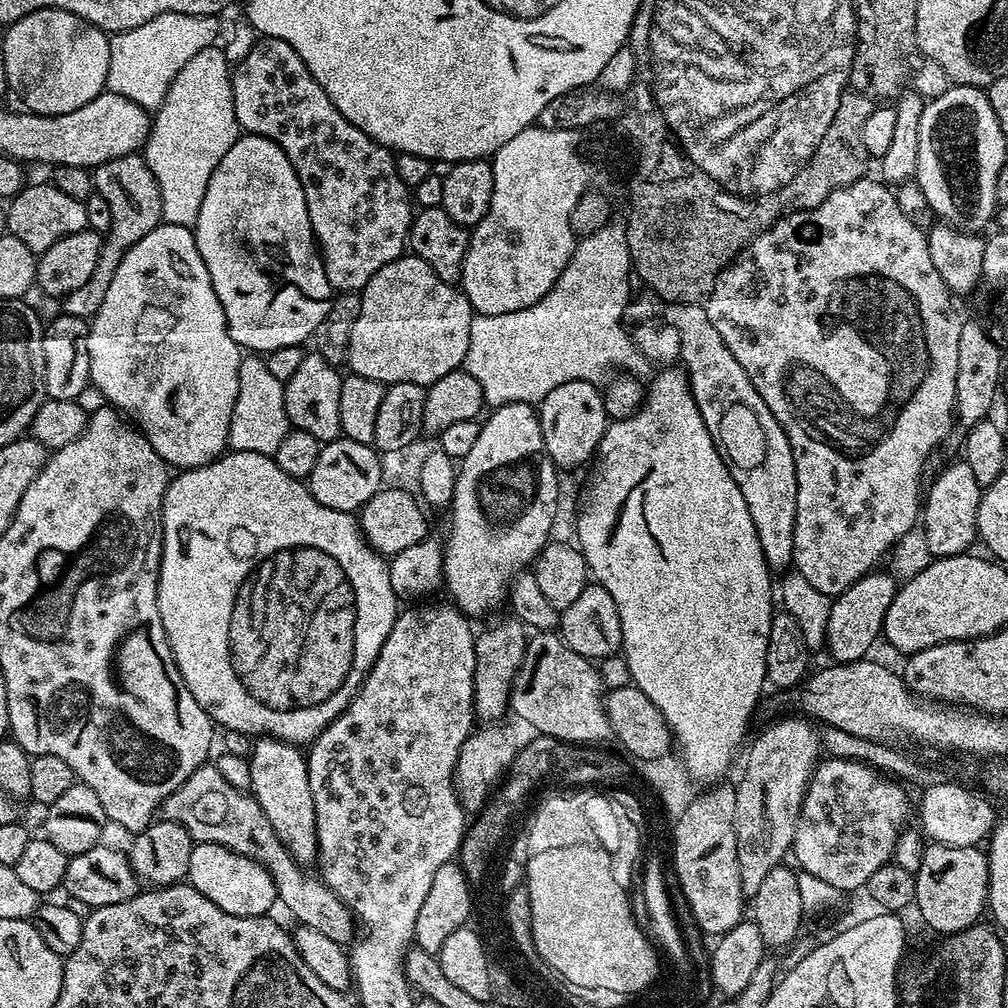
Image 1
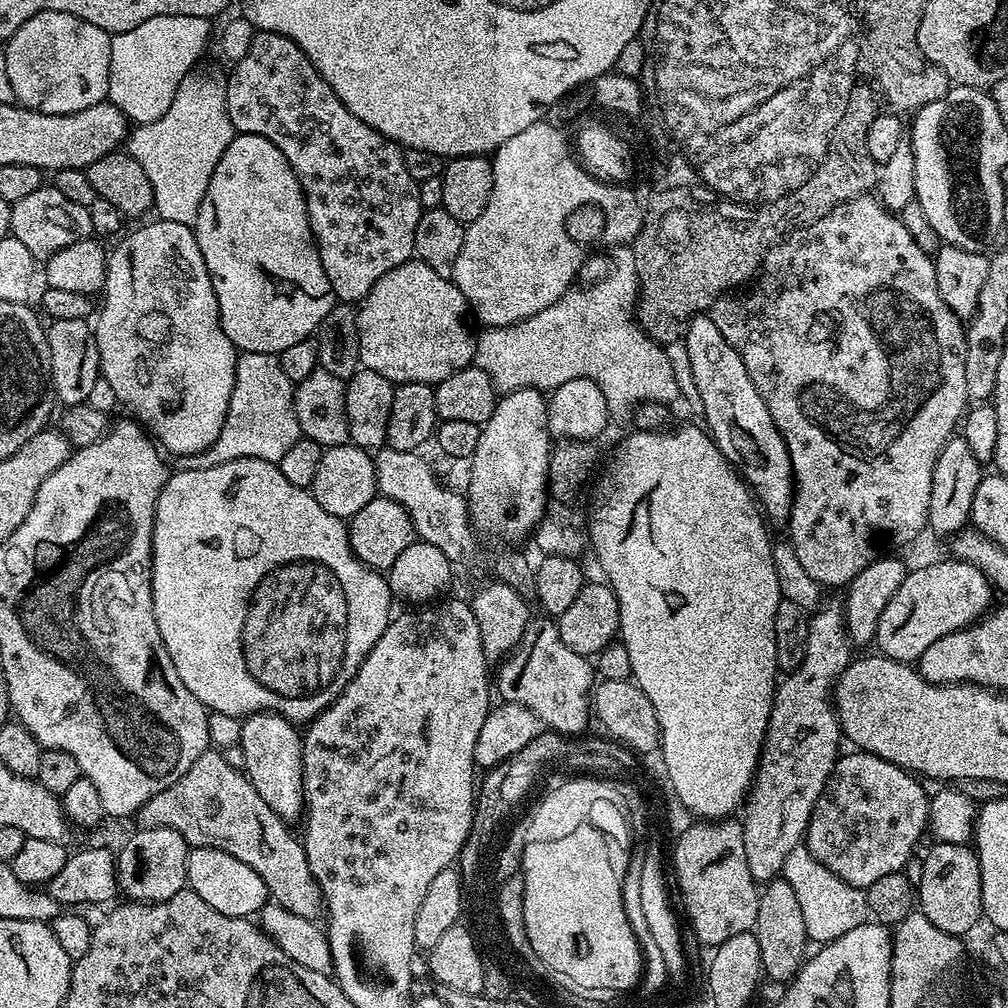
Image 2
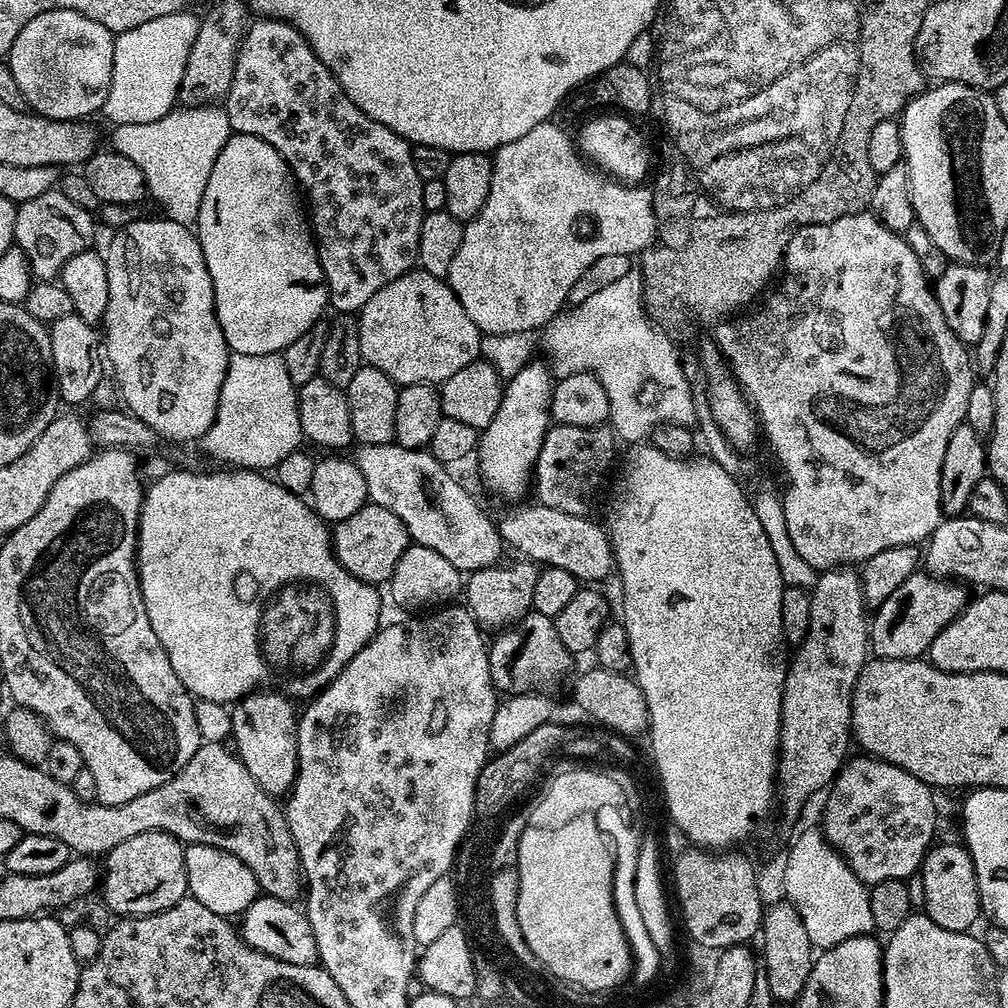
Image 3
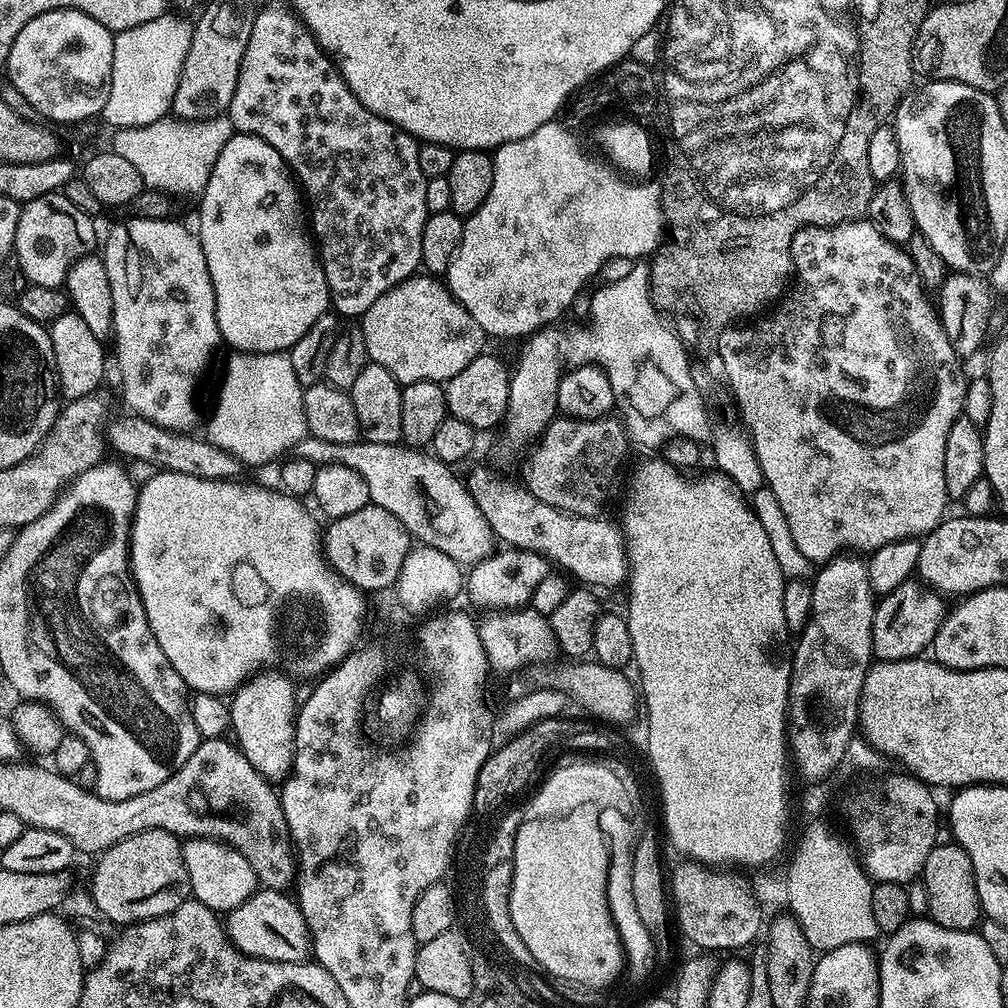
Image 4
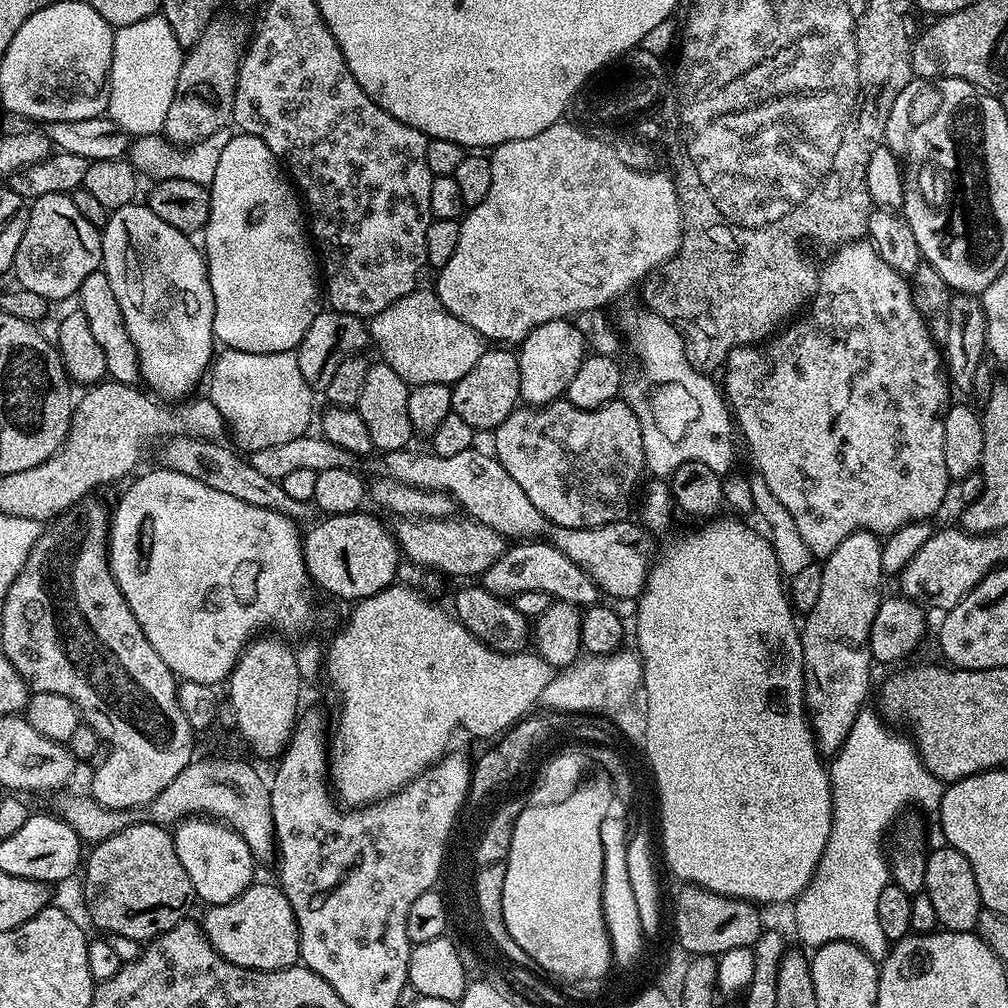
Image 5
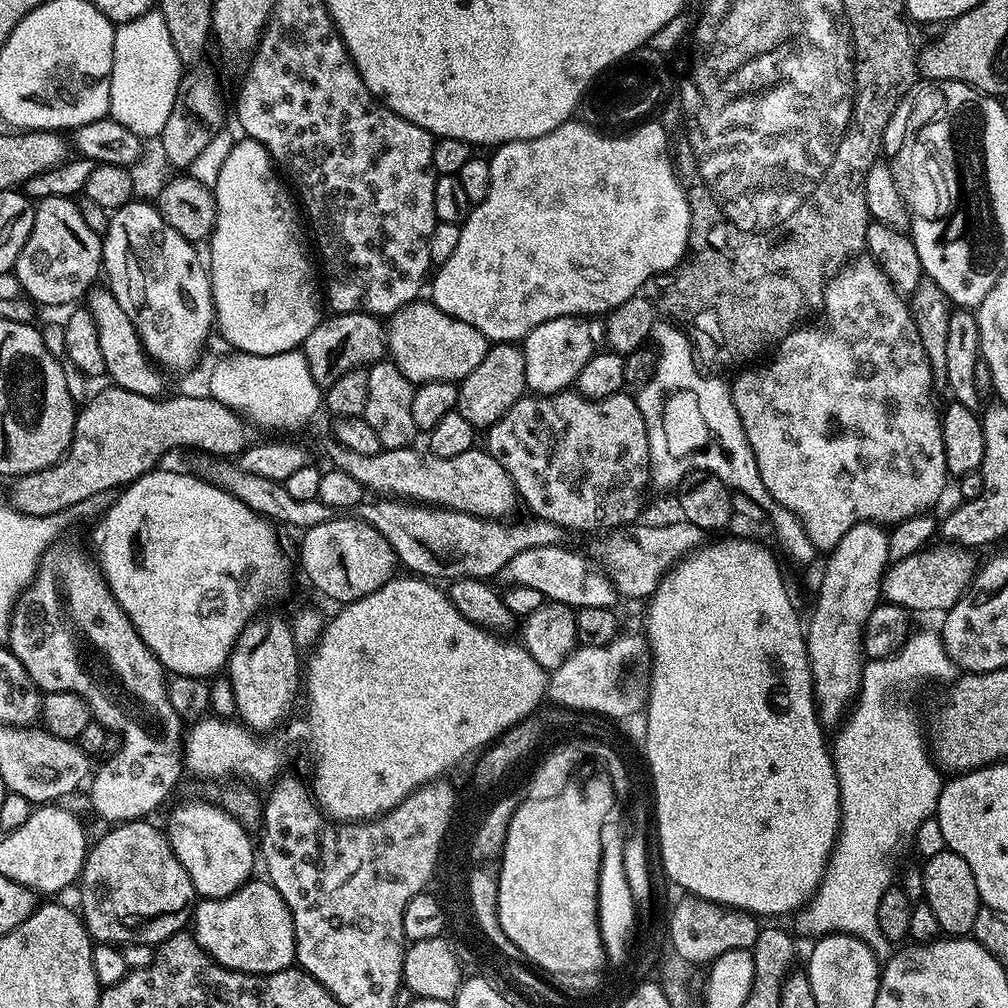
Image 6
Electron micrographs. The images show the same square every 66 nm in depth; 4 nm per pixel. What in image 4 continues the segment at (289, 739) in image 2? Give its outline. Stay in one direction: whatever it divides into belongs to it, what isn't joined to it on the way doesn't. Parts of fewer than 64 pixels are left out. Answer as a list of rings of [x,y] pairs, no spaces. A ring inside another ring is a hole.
[[[260,670],[249,676],[230,696],[230,732],[234,743],[246,762],[269,782],[283,781],[292,771],[298,711],[298,696],[296,700],[296,688],[292,683],[293,677],[283,671]]]

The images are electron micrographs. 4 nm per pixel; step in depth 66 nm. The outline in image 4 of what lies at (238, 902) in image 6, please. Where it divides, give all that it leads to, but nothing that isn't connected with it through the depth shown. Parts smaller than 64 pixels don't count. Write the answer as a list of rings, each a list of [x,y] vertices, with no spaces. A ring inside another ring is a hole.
[[[261,887],[250,899],[227,913],[226,931],[232,945],[242,954],[270,962],[307,961],[310,956],[308,927],[302,918],[300,905],[287,891]]]

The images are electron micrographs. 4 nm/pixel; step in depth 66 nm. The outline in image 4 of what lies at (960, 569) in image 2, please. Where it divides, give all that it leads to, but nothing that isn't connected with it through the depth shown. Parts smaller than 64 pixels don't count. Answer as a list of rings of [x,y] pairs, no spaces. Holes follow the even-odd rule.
[[[909,582],[887,593],[877,603],[872,623],[872,654],[877,661],[910,660],[927,653],[946,615],[945,601],[937,593]]]

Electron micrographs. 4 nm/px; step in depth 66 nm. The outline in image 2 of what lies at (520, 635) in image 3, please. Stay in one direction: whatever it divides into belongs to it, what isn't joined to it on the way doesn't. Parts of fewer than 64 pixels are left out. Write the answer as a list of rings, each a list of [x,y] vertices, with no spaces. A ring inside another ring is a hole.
[[[547,615],[529,619],[526,630],[511,652],[499,661],[500,673],[495,673],[494,688],[500,691],[499,699],[509,704],[526,706],[526,710],[534,710],[541,725],[553,732],[580,734],[585,731],[590,720],[590,693],[594,687],[594,664],[589,657],[574,654],[566,642],[562,642],[559,623],[553,622]]]

